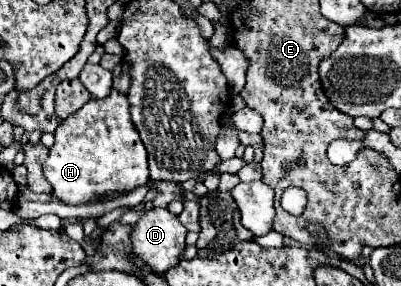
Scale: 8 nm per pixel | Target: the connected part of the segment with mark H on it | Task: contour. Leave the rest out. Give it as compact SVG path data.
M111 89L109 97L101 101L89 99L81 109L63 119L43 167L53 193L67 205L83 205L107 191L133 191L145 185L149 181L147 153L129 117L127 95Z

